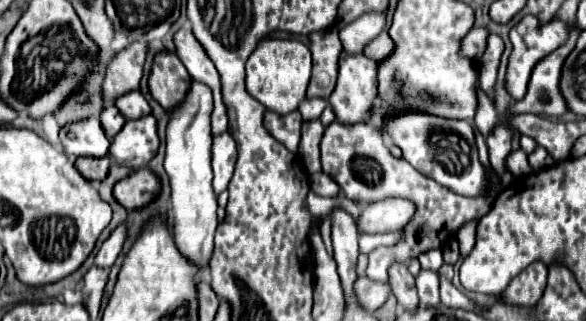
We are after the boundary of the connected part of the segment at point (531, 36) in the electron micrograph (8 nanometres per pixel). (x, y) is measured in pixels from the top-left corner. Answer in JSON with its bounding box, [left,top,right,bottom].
[506,16,566,100]

